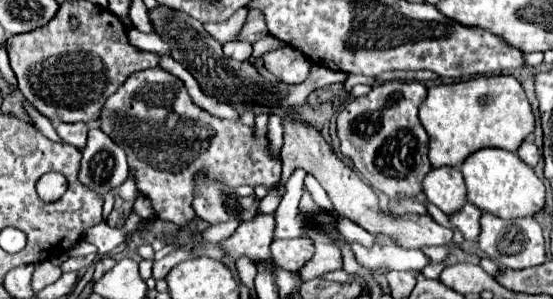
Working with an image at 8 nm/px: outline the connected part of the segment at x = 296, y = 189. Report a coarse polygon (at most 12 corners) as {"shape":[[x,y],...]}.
{"shape":[[296,169],[276,209],[274,241],[302,237],[298,203],[306,171]]}

